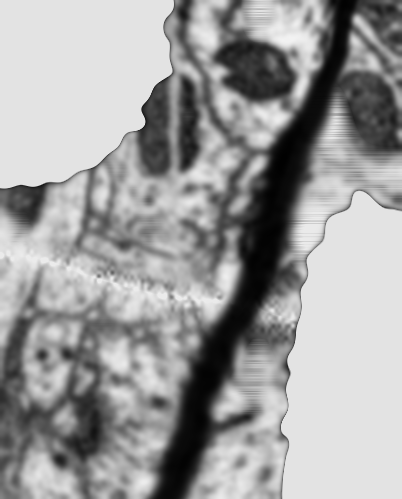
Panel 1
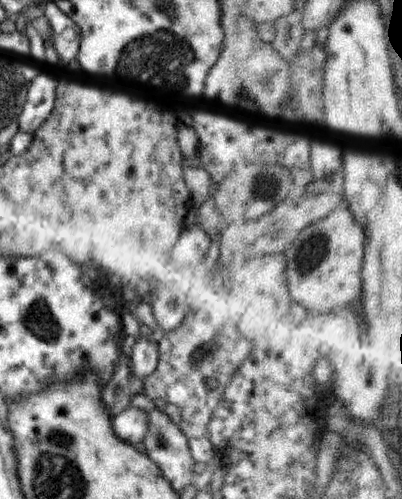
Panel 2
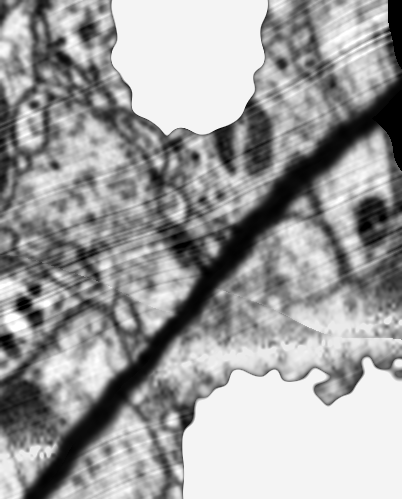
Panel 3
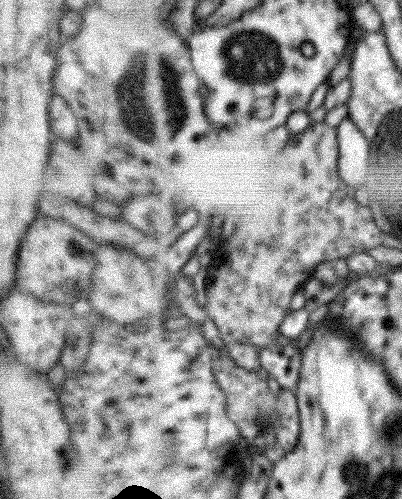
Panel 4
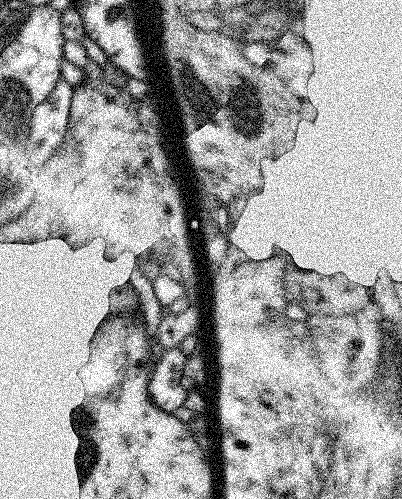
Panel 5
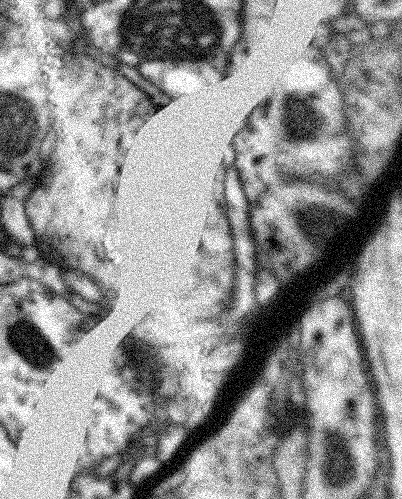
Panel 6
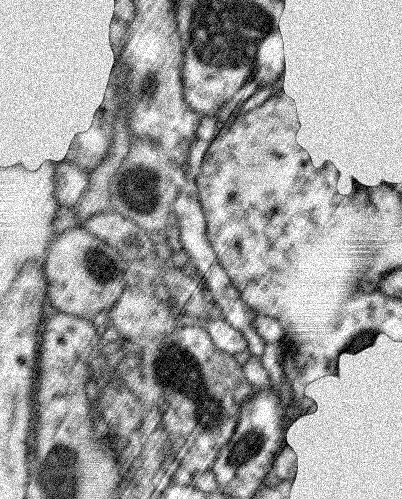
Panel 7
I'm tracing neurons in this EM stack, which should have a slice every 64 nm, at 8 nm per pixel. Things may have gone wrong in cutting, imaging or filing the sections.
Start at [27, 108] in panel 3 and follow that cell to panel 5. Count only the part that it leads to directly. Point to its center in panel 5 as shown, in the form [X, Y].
[51, 117]

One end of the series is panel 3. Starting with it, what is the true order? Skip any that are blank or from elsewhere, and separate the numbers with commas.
3, 4, 5, 1, 2, 6, 7

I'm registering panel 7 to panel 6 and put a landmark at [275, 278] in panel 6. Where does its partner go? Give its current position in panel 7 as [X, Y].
[182, 263]

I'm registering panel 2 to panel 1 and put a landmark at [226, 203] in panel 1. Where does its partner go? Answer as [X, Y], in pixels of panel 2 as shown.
[202, 159]

